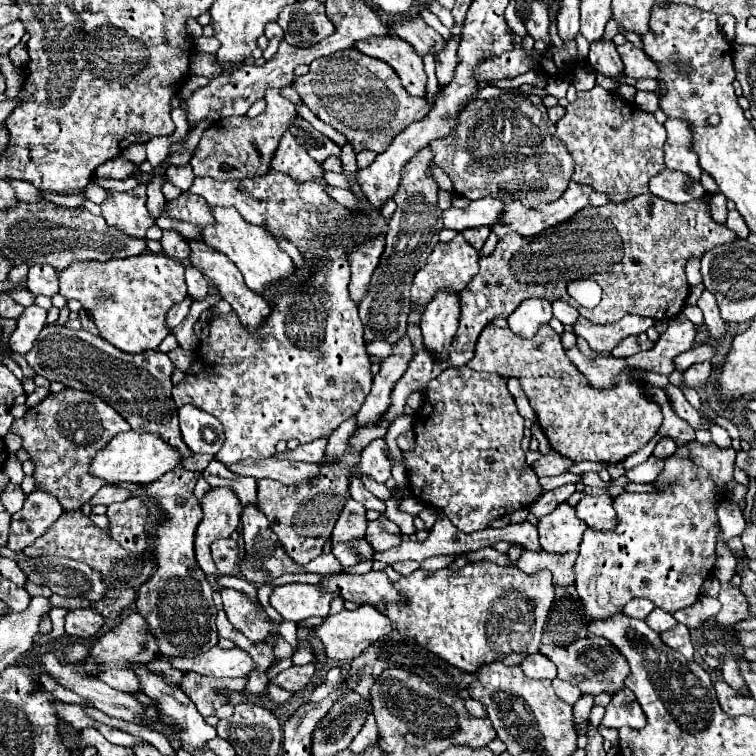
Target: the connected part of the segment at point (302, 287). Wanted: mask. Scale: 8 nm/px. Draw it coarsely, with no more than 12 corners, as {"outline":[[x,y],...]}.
{"outline":[[346,246],[248,332],[210,320],[178,408],[222,464],[330,436],[372,386]]}

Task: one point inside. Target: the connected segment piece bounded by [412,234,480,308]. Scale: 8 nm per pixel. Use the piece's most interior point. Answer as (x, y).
(452, 265)

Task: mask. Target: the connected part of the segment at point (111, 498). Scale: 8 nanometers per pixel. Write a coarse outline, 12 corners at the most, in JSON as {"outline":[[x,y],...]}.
{"outline":[[108,484],[90,502],[114,504],[132,498],[130,490]]}

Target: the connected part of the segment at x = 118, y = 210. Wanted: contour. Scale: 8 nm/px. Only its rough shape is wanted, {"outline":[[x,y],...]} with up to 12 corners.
{"outline":[[144,184],[110,190],[102,206],[108,226],[144,238],[154,224]]}

